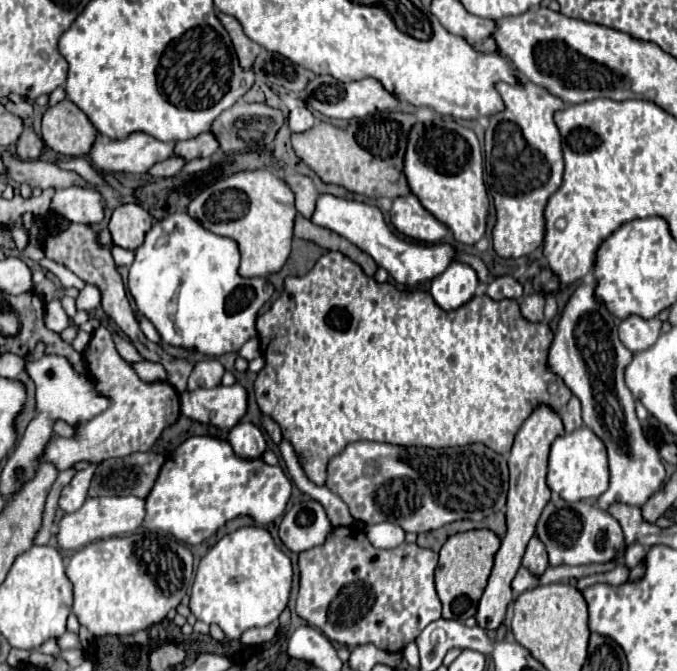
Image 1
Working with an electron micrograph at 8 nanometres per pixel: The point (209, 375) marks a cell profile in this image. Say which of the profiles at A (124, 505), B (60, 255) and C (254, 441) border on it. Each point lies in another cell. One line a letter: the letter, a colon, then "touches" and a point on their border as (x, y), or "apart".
A: apart
B: touches (189, 374)
C: apart

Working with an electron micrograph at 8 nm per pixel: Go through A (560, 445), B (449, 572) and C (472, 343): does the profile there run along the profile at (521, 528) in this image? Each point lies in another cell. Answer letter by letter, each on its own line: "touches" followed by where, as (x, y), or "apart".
A: touches (547, 461)
B: touches (488, 577)
C: touches (527, 418)

